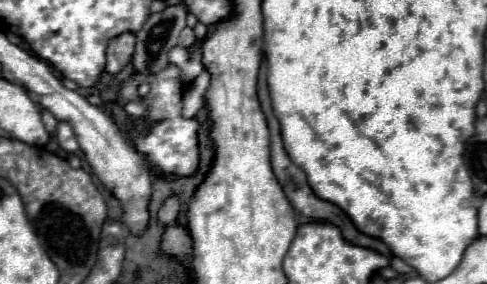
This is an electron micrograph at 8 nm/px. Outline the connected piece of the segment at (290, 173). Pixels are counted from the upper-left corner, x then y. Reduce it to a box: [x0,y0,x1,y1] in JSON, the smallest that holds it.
[258,65,390,255]

